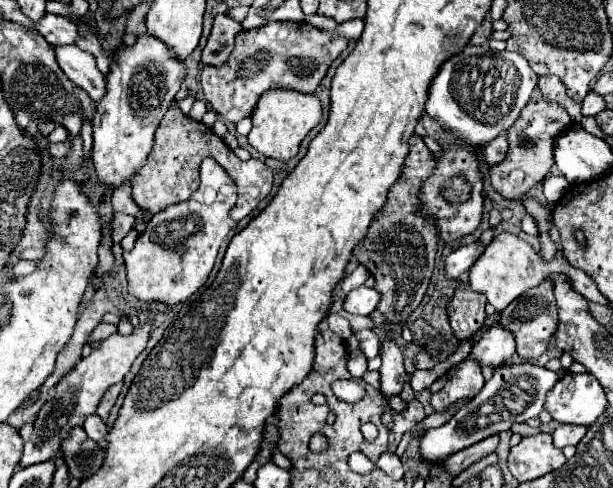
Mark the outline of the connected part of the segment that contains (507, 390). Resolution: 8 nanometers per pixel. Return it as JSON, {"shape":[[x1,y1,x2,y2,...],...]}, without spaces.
{"shape":[[520,363,520,365,508,365,506,371,494,371,494,377,486,381,484,389,474,397,474,401,460,409,446,425,428,429,418,437,420,457,428,465,442,463,450,455,482,441,488,435,496,435,500,431,510,429,514,423,524,423,530,417,538,417,546,399,546,393,554,387,554,383,560,377,546,369,532,363]]}

